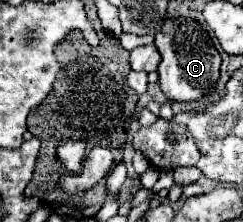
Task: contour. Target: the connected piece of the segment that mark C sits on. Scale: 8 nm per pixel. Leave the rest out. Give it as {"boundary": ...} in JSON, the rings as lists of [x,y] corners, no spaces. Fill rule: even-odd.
{"boundary":[[[169,18],[161,32],[155,34],[155,46],[161,54],[159,86],[163,94],[173,102],[201,100],[205,94],[215,94],[213,84],[219,82],[221,56],[213,46],[209,34],[191,18]]]}

